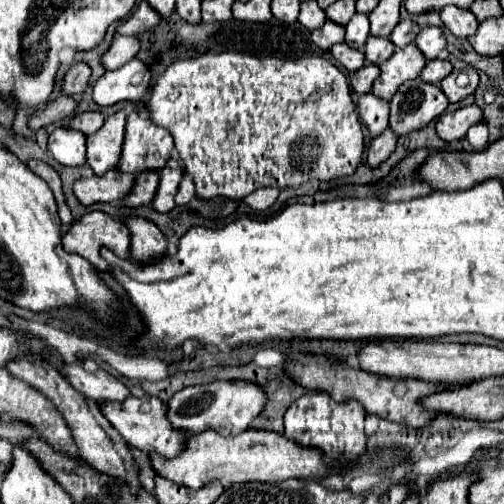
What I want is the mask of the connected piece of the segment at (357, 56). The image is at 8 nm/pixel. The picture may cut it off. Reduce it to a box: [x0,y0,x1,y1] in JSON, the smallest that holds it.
[331,42,365,72]

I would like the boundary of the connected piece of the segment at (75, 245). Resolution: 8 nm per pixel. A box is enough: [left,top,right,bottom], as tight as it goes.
[63,212,131,272]

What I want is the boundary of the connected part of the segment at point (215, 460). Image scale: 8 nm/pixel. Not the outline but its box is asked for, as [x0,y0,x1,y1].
[149,430,331,490]

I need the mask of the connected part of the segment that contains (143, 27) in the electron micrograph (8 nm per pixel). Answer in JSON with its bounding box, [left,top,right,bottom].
[117,2,161,36]

